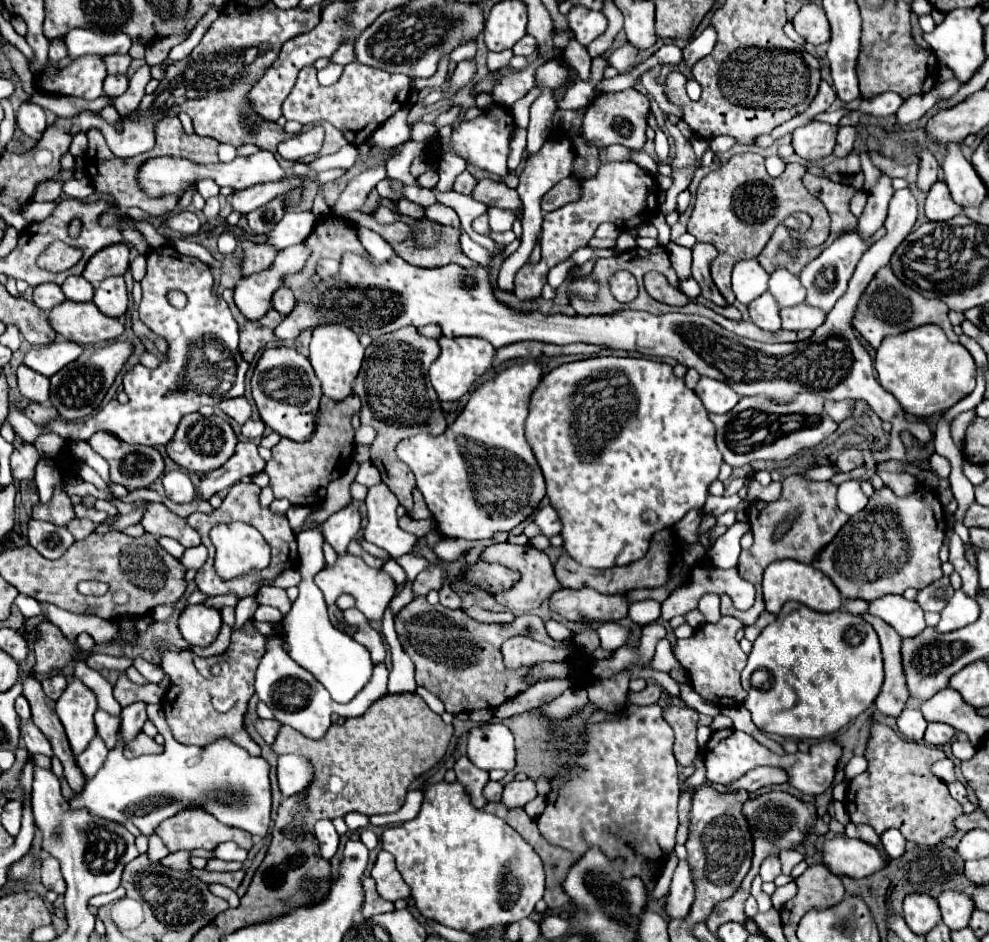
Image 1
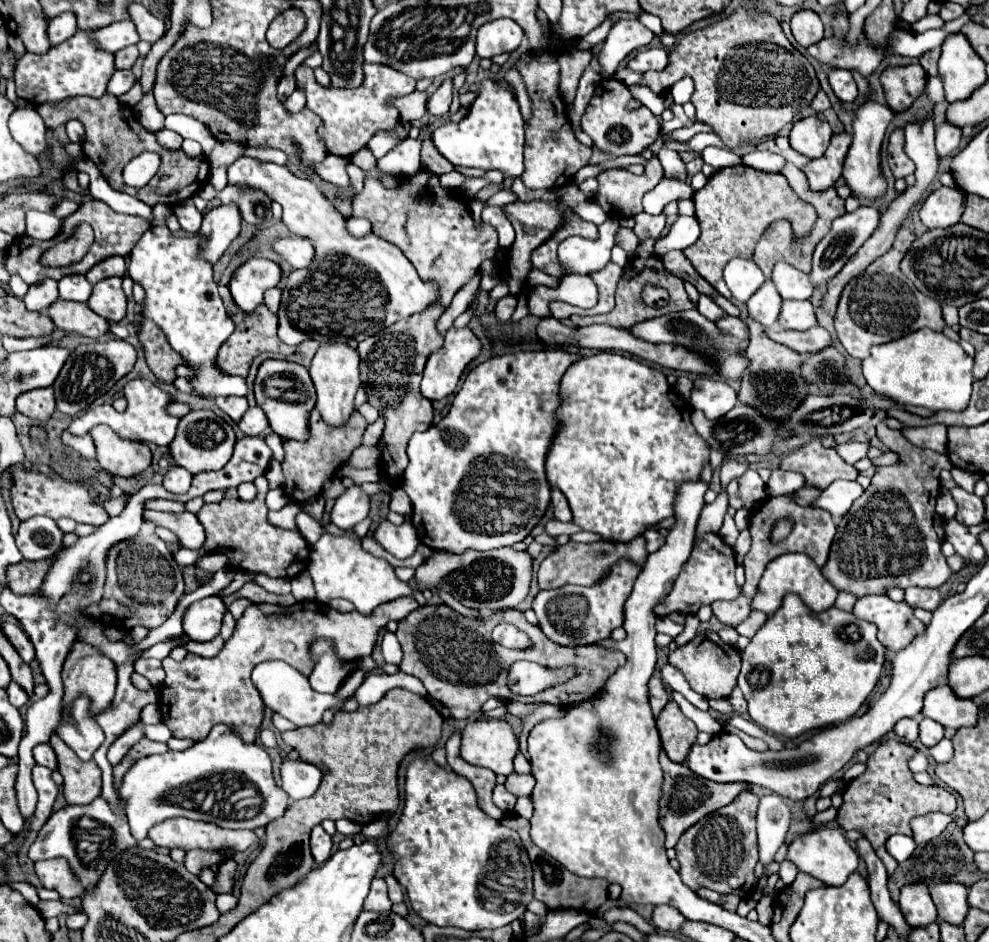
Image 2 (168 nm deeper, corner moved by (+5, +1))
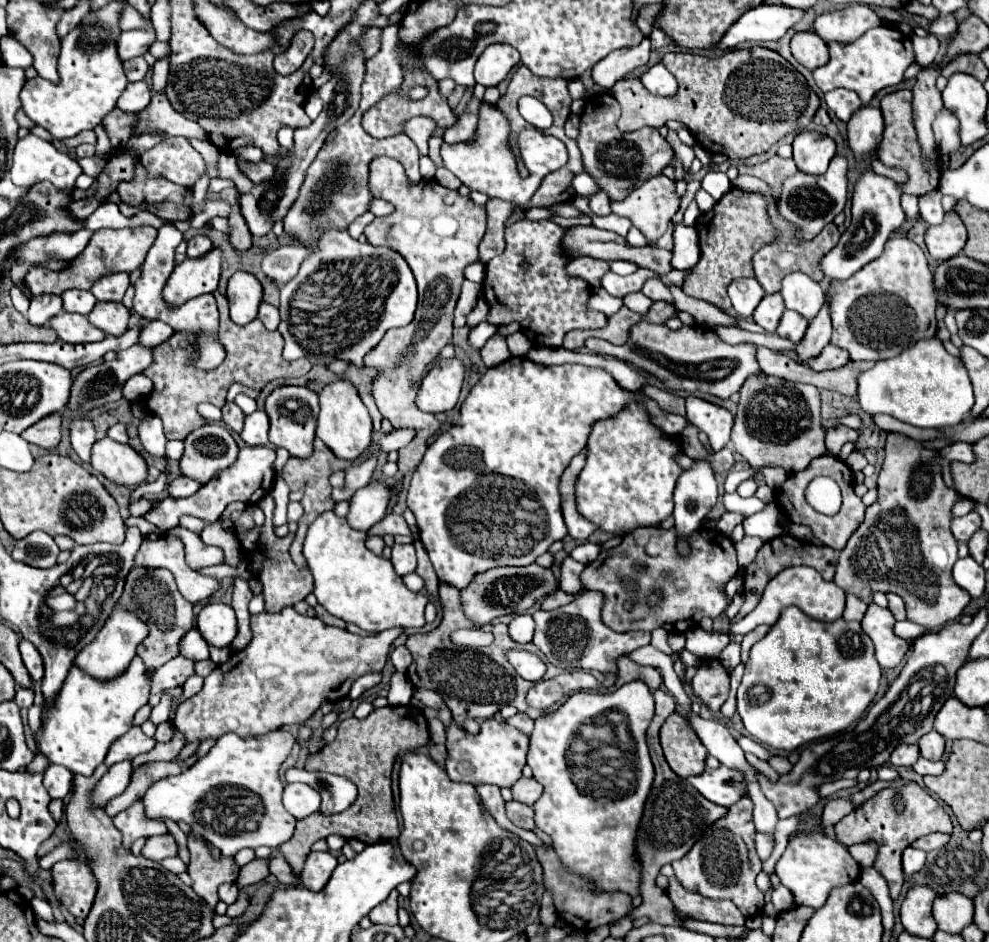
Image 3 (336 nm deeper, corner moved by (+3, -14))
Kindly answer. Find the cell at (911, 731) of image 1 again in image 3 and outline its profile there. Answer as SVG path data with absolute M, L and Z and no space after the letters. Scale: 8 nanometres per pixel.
M901 743L899 747L895 747L893 749L893 753L891 753L891 763L893 765L905 765L905 767L911 767L911 765L915 765L917 763L917 759L919 759L919 747L917 745L907 745L907 743Z

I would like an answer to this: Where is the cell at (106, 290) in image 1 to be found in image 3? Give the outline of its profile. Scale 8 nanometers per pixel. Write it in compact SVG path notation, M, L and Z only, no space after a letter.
M97 303L97 307L89 313L89 321L99 327L107 335L123 335L127 331L129 309L123 303Z

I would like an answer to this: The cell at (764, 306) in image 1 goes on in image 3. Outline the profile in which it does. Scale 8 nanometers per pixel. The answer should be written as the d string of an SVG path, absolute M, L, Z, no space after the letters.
M771 293L771 295L765 295L763 301L757 305L753 313L753 321L761 325L765 331L773 333L781 321L783 311L785 311L785 305L781 299L781 293Z

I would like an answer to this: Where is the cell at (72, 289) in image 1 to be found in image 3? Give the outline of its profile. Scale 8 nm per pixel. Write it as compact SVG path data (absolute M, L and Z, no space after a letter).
M75 289L75 291L65 291L61 297L63 297L63 309L69 313L79 313L79 315L89 315L97 303L91 291Z

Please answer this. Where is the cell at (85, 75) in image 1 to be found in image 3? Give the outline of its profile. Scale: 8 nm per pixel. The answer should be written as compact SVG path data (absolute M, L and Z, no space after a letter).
M123 1L109 3L101 9L91 11L81 25L77 25L67 37L61 39L59 55L59 83L41 81L41 77L27 79L21 91L21 103L25 115L45 127L55 139L73 137L85 129L93 129L103 121L127 87L123 65L117 57L117 35L119 35L119 13Z

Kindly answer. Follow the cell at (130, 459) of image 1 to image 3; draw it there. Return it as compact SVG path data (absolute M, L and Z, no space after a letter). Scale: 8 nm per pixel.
M109 437L93 445L91 465L115 485L137 487L147 479L145 459L131 445L117 443Z

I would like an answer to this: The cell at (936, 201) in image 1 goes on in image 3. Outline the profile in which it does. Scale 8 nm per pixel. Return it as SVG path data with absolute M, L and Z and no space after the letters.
M957 211L945 213L945 219L941 225L931 225L925 231L925 245L933 259L943 261L953 255L957 255L967 241L967 231L963 221L959 219Z

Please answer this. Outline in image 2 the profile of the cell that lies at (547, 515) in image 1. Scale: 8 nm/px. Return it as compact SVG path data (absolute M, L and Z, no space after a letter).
M553 488L553 492L551 492L551 504L553 504L553 512L555 512L557 520L561 520L561 522L571 522L573 520L569 502L565 500L565 496L557 488Z

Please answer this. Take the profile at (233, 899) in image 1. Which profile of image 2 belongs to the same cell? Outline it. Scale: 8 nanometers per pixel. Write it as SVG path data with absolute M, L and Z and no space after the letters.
M219 894L217 896L217 910L223 914L223 912L229 912L237 906L237 898L233 894Z

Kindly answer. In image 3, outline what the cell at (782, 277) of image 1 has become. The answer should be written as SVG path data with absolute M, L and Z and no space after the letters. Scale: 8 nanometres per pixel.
M805 273L787 275L779 293L783 295L785 307L801 313L807 321L811 321L825 303L825 293L821 291L821 285Z

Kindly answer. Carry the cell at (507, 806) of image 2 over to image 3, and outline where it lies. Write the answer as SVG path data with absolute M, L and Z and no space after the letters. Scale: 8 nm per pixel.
M509 801L509 803L505 803L505 811L507 811L507 817L511 819L511 823L515 823L517 827L523 827L523 829L533 829L535 827L533 809L529 805Z

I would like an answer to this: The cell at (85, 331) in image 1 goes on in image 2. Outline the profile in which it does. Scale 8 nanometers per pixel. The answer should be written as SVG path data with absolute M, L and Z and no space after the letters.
M57 300L47 308L47 314L59 330L65 330L69 334L99 338L109 330L109 322L91 312L91 308L83 302Z

